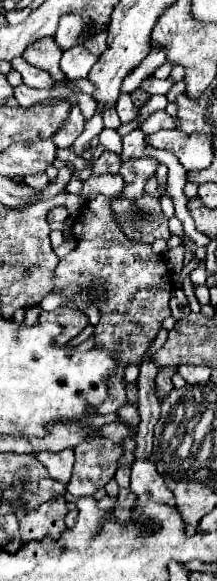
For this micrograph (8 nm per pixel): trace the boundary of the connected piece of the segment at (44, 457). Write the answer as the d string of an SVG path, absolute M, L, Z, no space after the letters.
M65 449L61 453L37 453L37 459L45 465L49 475L61 483L69 483L71 467L73 467L73 449Z

